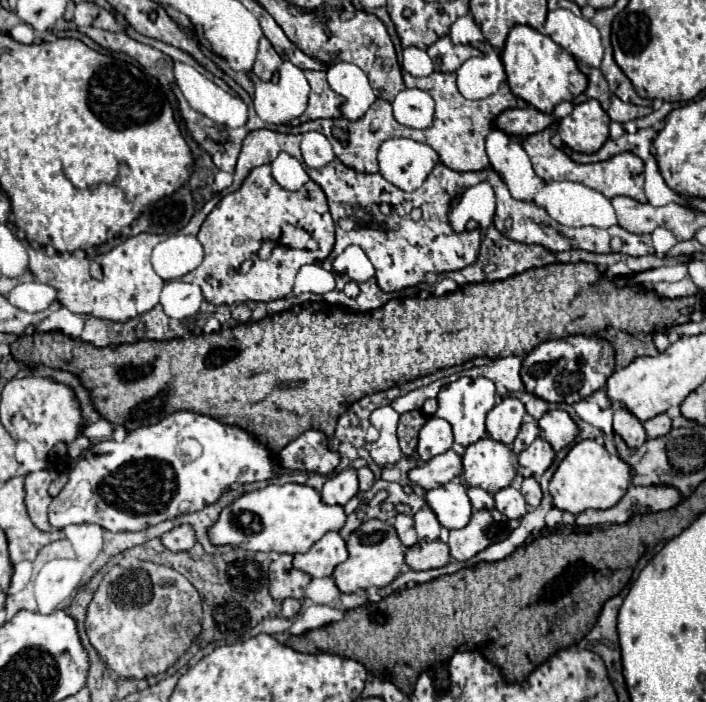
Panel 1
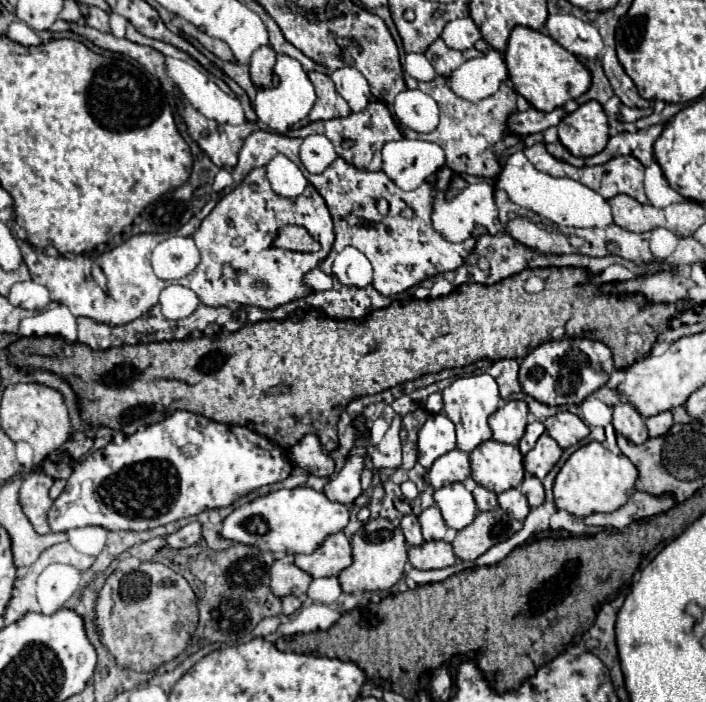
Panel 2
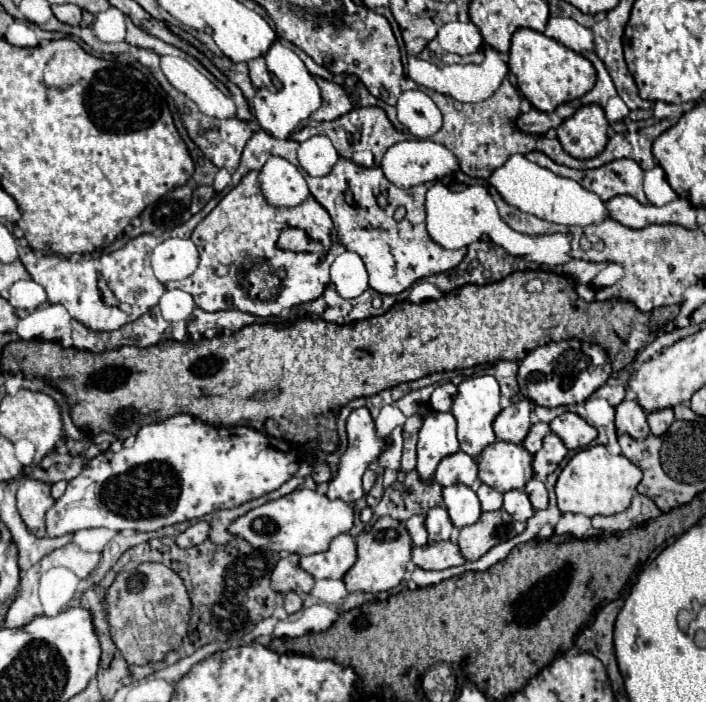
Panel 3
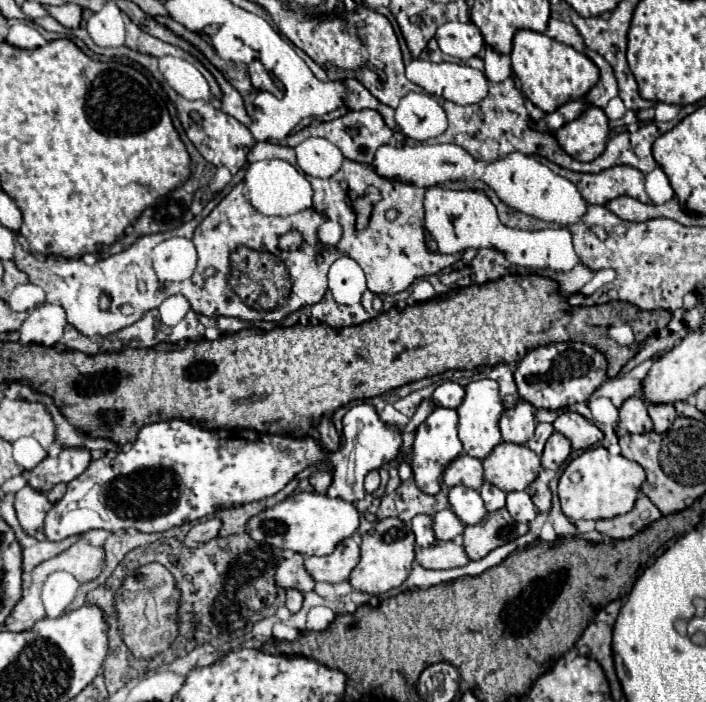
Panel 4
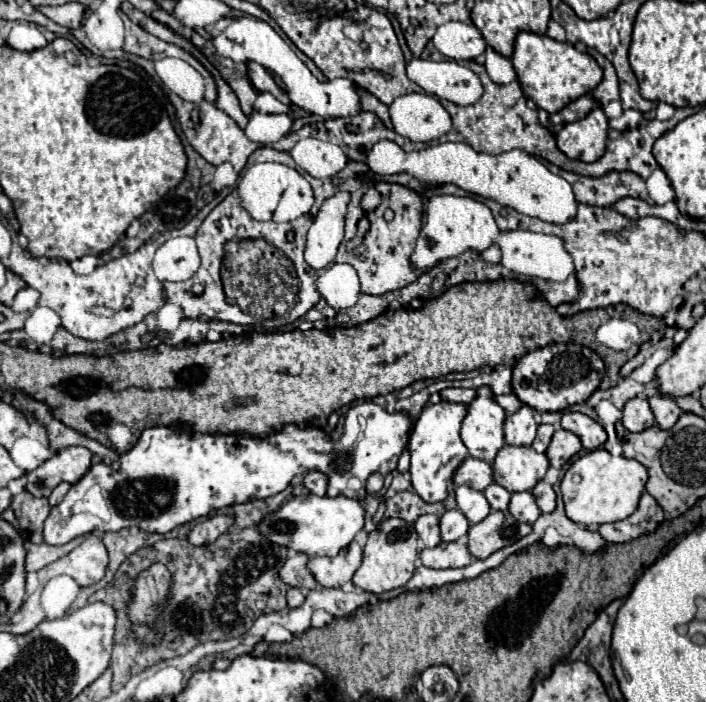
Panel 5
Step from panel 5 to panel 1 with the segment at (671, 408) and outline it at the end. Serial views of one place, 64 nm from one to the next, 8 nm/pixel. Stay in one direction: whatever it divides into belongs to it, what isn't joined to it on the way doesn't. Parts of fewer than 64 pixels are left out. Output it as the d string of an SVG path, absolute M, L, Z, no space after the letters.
M666 412L658 414L658 416L654 416L654 418L650 418L650 420L644 422L644 430L646 430L648 438L664 436L664 434L670 432L670 428L672 428L672 420L670 420L670 416Z

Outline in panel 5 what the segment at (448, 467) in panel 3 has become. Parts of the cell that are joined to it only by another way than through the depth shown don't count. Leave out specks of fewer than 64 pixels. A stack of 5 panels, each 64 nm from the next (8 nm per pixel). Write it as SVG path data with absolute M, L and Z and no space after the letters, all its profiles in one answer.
M468 456L468 460L464 460L464 464L460 466L460 472L456 472L456 486L470 486L474 490L486 490L490 484L494 482L494 470L490 462L484 460L476 460L472 456Z

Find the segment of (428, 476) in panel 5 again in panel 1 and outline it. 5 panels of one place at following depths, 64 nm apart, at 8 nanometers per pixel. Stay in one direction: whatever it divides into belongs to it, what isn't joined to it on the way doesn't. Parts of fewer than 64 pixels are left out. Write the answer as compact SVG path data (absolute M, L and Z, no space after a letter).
M430 416L418 436L418 456L424 462L428 462L438 454L448 452L452 444L454 444L452 426L438 416Z

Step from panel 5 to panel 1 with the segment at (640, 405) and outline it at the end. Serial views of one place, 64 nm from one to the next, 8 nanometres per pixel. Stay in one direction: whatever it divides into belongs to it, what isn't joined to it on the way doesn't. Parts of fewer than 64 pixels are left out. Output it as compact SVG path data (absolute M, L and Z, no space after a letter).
M624 406L614 408L614 432L620 434L630 448L640 448L640 444L646 442L646 432L642 422Z

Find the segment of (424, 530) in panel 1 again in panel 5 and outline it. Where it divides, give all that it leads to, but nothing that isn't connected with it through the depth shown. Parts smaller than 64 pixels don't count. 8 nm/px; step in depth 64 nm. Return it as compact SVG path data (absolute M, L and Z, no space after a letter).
M448 510L440 518L440 530L442 530L442 540L444 542L454 542L466 538L470 530L468 518L460 510Z

